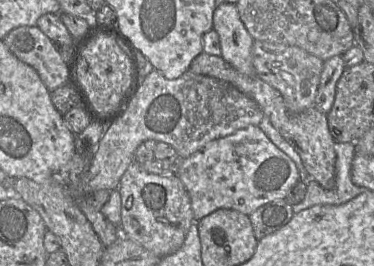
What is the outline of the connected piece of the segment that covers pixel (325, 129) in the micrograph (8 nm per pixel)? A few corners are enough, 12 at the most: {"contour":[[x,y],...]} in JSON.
{"contour":[[205,52],[189,71],[252,98],[325,190],[336,185],[335,140],[315,106],[288,110],[280,92]]}

